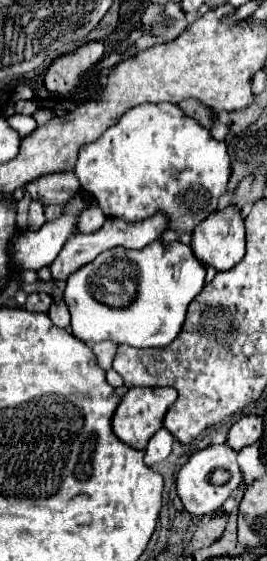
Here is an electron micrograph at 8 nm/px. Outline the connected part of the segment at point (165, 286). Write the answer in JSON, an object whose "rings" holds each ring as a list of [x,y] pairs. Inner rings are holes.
{"rings":[[[156,240],[142,250],[126,250],[122,246],[106,250],[94,262],[82,266],[82,270],[68,278],[64,302],[72,314],[72,334],[82,342],[114,340],[118,344],[130,344],[136,348],[166,346],[178,336],[188,304],[200,294],[204,286],[204,276],[206,268],[202,268],[198,258],[192,256],[190,246],[178,240],[170,244]],[[114,256],[126,256],[138,268],[138,296],[130,308],[106,308],[106,304],[92,298],[90,292],[90,276],[94,276],[102,264],[114,260]]]}

